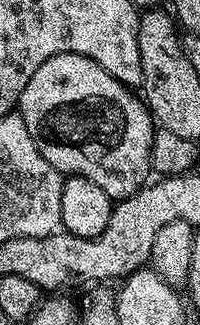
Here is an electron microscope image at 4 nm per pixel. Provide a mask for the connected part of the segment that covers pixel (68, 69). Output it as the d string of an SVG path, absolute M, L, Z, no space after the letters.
M64 53L63 55L53 55L51 59L44 61L44 65L40 65L40 69L36 69L36 73L32 73L28 85L24 85L24 93L18 98L17 110L21 114L24 125L28 125L28 133L32 137L36 149L44 157L44 161L48 161L63 176L79 175L88 181L96 181L96 185L100 185L100 189L104 189L104 193L108 193L111 200L121 201L129 197L129 195L136 194L152 175L150 154L154 145L156 124L153 115L150 113L149 106L139 96L138 100L134 94L135 92L127 87L125 83L116 81L116 77L112 77L112 73L100 69L100 65L96 65L96 61L92 61L83 55Z

